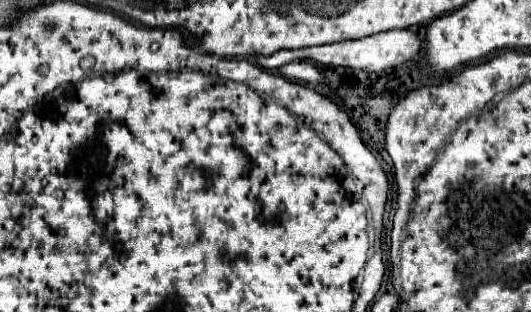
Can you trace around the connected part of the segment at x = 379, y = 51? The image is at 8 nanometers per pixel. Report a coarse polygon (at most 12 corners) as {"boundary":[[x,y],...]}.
{"boundary":[[388,30],[336,44],[254,54],[262,68],[294,60],[366,72],[414,58],[414,32]]}

